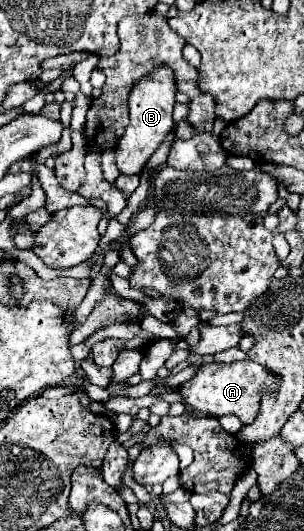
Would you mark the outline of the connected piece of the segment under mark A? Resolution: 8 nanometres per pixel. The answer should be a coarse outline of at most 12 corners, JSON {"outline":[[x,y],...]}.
{"outline":[[206,363],[180,393],[202,415],[244,425],[278,375],[258,363]]}

